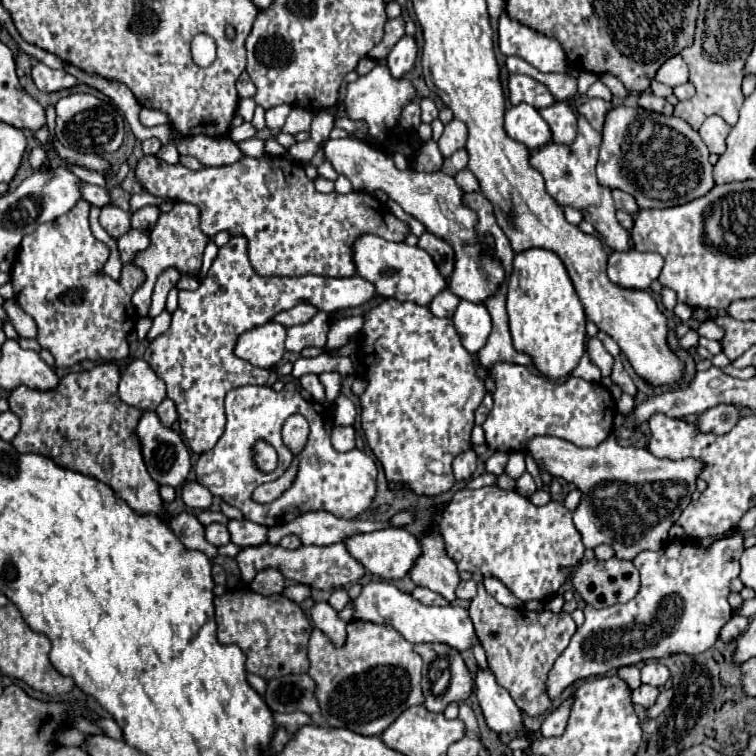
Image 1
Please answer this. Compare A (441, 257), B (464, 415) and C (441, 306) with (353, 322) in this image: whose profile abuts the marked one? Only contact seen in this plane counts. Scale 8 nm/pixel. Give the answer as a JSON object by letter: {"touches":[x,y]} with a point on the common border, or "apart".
{"A":"apart","B":{"touches":[361,328]},"C":"apart"}

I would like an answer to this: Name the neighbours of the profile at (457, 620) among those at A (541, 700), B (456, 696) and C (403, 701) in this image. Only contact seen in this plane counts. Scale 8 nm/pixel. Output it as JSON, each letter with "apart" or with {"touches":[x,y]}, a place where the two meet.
{"A":{"touches":[473,626]},"B":{"touches":[439,642]},"C":{"touches":[386,624]}}

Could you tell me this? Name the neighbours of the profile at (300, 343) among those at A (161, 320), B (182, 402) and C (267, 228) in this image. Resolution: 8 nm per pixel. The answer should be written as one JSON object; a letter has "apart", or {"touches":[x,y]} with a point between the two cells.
{"A":"apart","B":{"touches":[325,312]},"C":"apart"}

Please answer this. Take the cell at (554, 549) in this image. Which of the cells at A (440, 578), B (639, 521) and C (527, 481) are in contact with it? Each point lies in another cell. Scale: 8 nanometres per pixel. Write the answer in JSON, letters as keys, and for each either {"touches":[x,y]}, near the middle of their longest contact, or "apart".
{"A":{"touches":[446,551]},"B":{"touches":[578,530]},"C":{"touches":[520,493]}}

